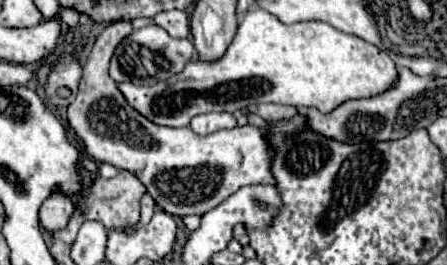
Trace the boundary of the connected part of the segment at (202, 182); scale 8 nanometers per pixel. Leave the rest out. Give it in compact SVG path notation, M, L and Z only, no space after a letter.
M123 20L105 26L83 64L79 94L67 108L67 120L77 138L81 138L85 152L95 162L107 162L119 170L135 174L155 204L173 216L203 216L241 186L275 182L271 176L273 152L259 128L247 124L243 128L237 126L199 136L189 126L157 126L127 104L117 82L109 76L109 60L117 44L131 34L131 30L131 24Z

